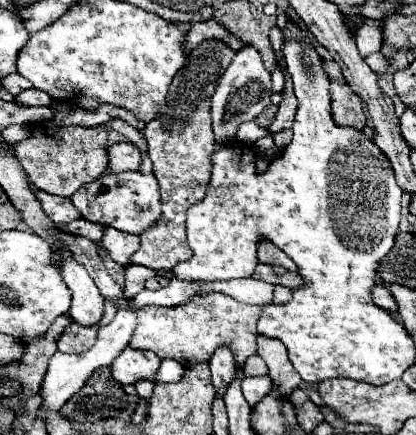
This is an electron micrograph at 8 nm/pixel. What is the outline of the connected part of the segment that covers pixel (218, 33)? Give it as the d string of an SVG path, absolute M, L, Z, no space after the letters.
M198 21L192 23L192 27L186 31L186 53L196 49L206 39L222 39L222 43L226 43L234 51L244 47L244 43L240 39L234 39L234 35L230 35L228 31L224 31L218 21Z

